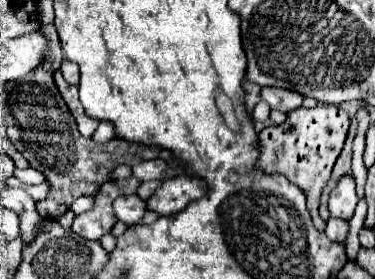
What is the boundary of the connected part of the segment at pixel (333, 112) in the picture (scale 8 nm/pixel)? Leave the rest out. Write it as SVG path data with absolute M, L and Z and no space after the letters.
M317 105L313 109L299 107L287 115L283 125L269 125L263 131L259 131L259 143L261 143L259 169L267 173L283 173L291 183L303 189L303 193L307 195L307 209L319 231L325 231L325 221L317 213L321 203L321 193L345 145L349 123L351 123L349 115L339 107Z

